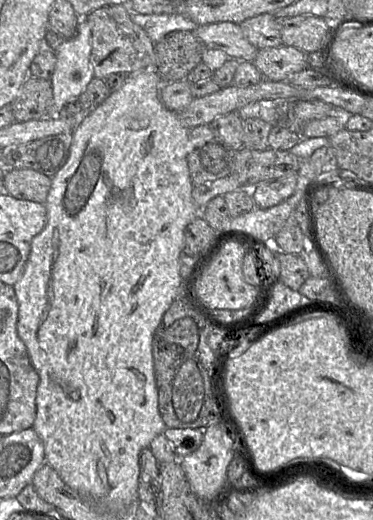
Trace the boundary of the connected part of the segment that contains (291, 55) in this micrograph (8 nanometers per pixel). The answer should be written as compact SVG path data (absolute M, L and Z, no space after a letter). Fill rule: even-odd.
M281 45L258 49L253 64L271 81L287 80L293 73L307 67L306 52L292 46Z

